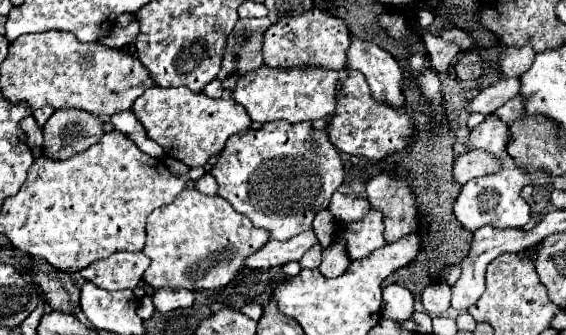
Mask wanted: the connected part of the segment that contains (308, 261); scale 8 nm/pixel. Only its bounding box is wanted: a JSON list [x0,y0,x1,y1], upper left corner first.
[300,245,322,268]

